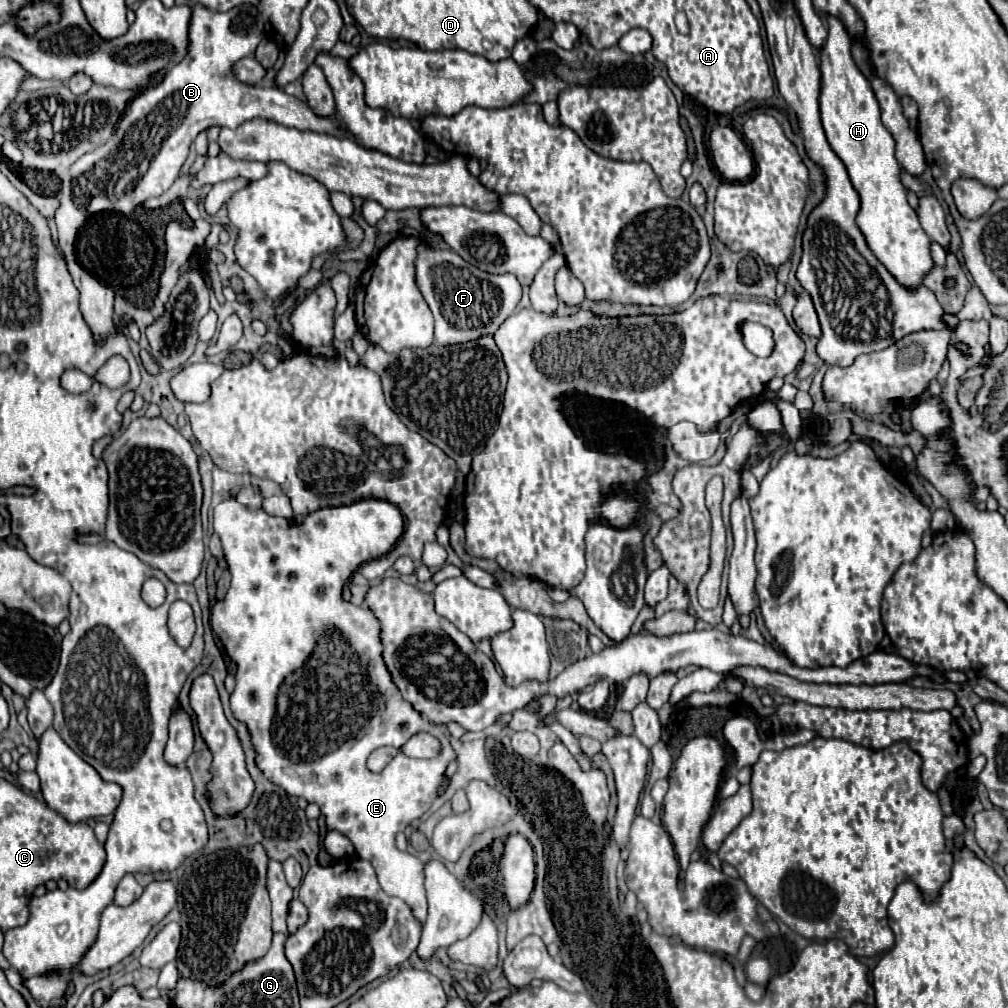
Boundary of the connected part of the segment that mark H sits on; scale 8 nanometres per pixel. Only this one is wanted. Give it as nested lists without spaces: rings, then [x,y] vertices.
[[[833,16],[827,18],[829,36],[819,52],[821,68],[821,120],[833,152],[845,164],[851,184],[861,198],[857,226],[863,232],[867,246],[879,262],[895,276],[895,280],[915,290],[923,278],[935,268],[931,258],[931,240],[925,236],[917,212],[907,202],[907,192],[901,184],[901,168],[895,158],[895,144],[889,130],[881,124],[879,104],[869,88],[869,80],[861,76],[849,52],[849,34]]]

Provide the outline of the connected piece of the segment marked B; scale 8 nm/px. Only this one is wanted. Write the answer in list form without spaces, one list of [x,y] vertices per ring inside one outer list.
[[[195,4],[189,22],[189,48],[185,58],[171,66],[157,86],[139,92],[127,104],[113,136],[105,144],[83,154],[69,166],[67,174],[63,174],[61,190],[57,194],[59,208],[55,210],[59,248],[67,260],[73,282],[81,292],[81,312],[97,342],[103,342],[113,330],[115,312],[113,290],[81,268],[75,256],[77,234],[89,216],[99,212],[131,216],[147,198],[161,196],[177,180],[179,170],[187,160],[189,146],[197,134],[211,126],[233,130],[245,120],[269,118],[289,128],[337,136],[337,132],[333,132],[333,124],[341,124],[337,118],[317,120],[305,102],[285,94],[283,90],[277,92],[275,88],[249,86],[237,80],[233,72],[235,62],[253,56],[261,38],[263,18],[253,4],[241,4],[229,12],[215,12]]]

